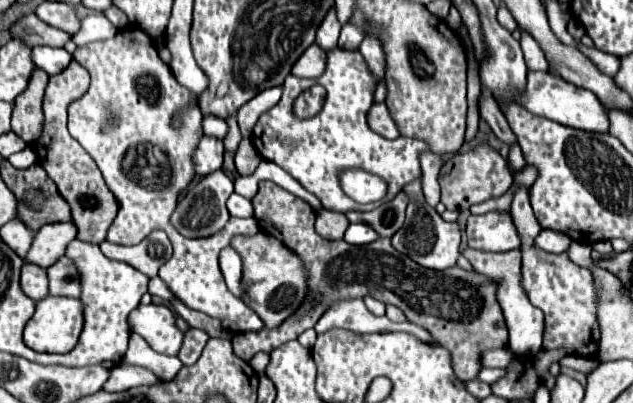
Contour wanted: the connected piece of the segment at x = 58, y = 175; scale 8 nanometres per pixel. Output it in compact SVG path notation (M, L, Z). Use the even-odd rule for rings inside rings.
M71 62L63 72L49 76L49 84L45 88L43 96L43 132L41 136L31 144L31 148L39 154L39 164L45 168L47 176L57 184L59 194L69 202L71 206L71 218L77 226L77 238L81 242L89 244L101 244L105 240L107 228L111 226L111 220L115 218L115 212L119 210L115 196L107 188L101 172L95 168L95 162L83 146L77 144L77 140L71 138L67 132L67 104L71 100L77 100L87 90L87 84L91 82L91 76L87 76L87 70L79 64Z

